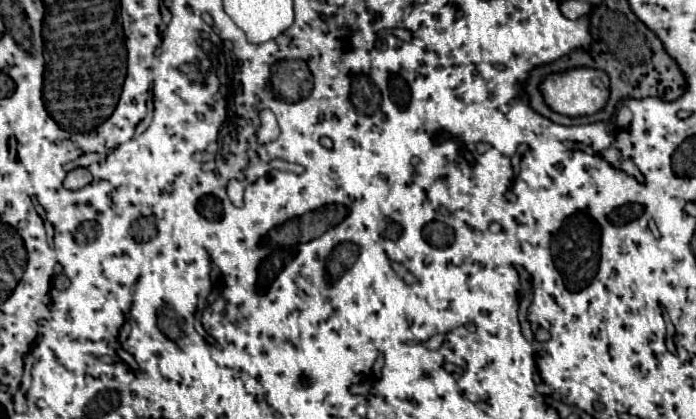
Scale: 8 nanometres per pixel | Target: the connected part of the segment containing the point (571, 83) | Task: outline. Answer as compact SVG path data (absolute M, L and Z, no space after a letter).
M576 67L576 69L568 69L568 71L562 71L562 73L548 75L540 83L538 89L540 89L546 105L552 111L560 113L560 115L568 115L568 117L592 115L592 113L600 111L602 105L606 103L606 97L608 97L608 77L606 77L606 73L602 73L598 69Z

